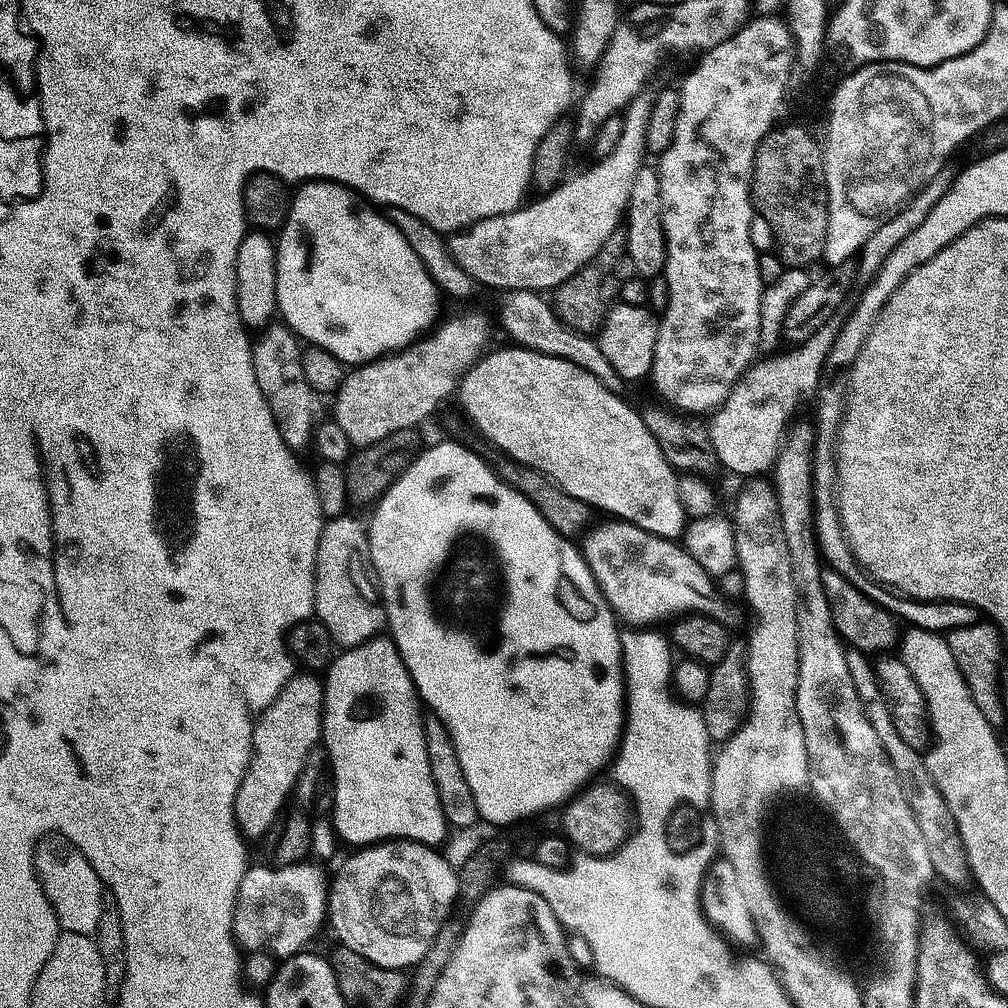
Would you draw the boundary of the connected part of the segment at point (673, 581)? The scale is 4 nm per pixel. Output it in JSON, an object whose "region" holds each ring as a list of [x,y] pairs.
{"region":[[[627,521],[607,522],[585,535],[582,551],[603,596],[623,625],[631,629],[647,629],[689,615],[725,619],[727,603],[719,600],[715,579],[689,555],[685,547],[677,541],[652,535]]]}

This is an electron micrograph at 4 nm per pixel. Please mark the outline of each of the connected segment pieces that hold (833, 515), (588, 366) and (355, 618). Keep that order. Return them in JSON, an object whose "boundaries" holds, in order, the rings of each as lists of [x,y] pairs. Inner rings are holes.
{"boundaries":[[[[821,387],[815,397],[815,404],[816,445],[812,451],[812,505],[816,523],[816,538],[823,563],[831,571],[842,574],[842,578],[846,578],[846,582],[850,582],[850,586],[858,586],[858,590],[862,590],[862,594],[866,594],[866,598],[870,598],[870,602],[874,602],[879,608],[889,612],[897,621],[905,620],[905,625],[908,628],[921,628],[927,632],[947,634],[954,631],[955,628],[970,628],[981,623],[982,613],[974,606],[911,600],[910,597],[902,596],[899,592],[879,584],[856,561],[856,555],[853,554],[844,533],[842,514],[840,513],[840,431],[846,415],[845,389],[843,387],[841,389]]],[[[516,291],[509,293],[506,298],[502,312],[502,326],[517,347],[546,354],[547,357],[562,358],[563,361],[573,362],[580,369],[593,374],[611,392],[618,394],[625,389],[625,382],[604,356],[599,343],[595,339],[590,340],[586,338],[587,335],[574,331],[571,327],[565,325],[553,305],[549,301],[547,304],[546,298],[541,293]]],[[[352,518],[325,523],[316,555],[315,617],[326,626],[333,641],[343,649],[356,648],[375,639],[387,625],[387,609],[381,604],[373,578],[367,527]]]]}

